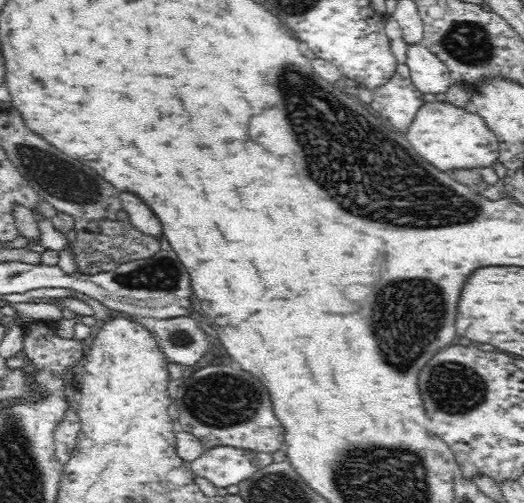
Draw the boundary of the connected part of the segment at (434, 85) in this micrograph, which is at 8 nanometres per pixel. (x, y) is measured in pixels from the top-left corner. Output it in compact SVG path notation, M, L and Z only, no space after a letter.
M422 44L408 45L406 51L411 80L421 93L447 93L453 79L447 66Z

